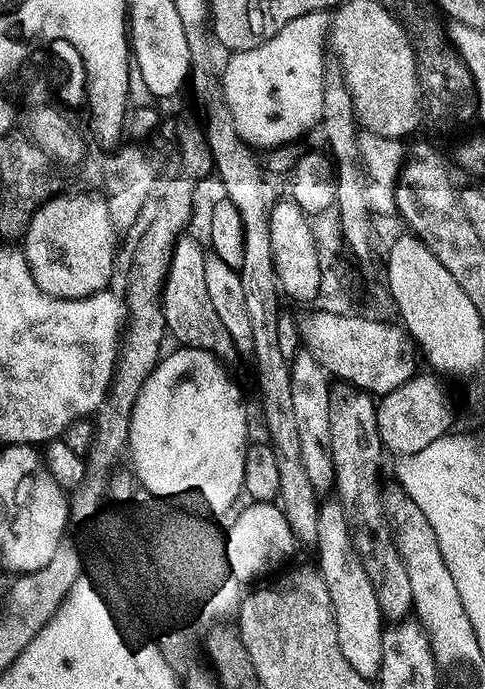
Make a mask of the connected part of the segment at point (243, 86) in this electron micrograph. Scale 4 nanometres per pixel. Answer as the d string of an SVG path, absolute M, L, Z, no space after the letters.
M322 9L312 11L304 16L299 16L291 22L288 22L274 38L268 40L266 44L252 50L246 50L244 52L235 52L229 58L224 68L224 76L222 78L222 100L228 105L229 110L232 111L234 118L234 126L237 127L237 133L241 139L245 141L249 146L255 146L260 150L269 150L271 148L277 148L280 145L295 144L304 136L308 131L315 129L320 124L323 118L323 88L324 88L324 75L326 73L326 65L324 66L324 48L326 52L326 39L328 33L332 29L333 18L332 12L329 9Z

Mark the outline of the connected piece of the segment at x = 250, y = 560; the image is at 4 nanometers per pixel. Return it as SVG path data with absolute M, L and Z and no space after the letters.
M252 502L248 506L249 508L242 509L240 513L237 511L231 517L232 525L229 526L228 532L226 531L224 556L228 560L233 581L256 580L259 576L266 575L271 568L278 567L295 550L298 542L298 536L292 532L280 506L272 502Z

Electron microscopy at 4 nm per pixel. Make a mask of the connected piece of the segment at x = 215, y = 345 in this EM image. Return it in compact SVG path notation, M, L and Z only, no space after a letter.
M184 234L176 241L172 261L164 279L162 305L167 331L183 347L206 349L216 354L233 351L234 345L229 340L218 314L214 314L214 305L210 303L210 294L206 294L204 281L204 252L194 237Z

